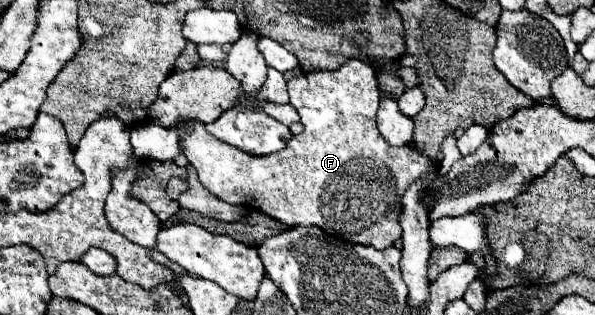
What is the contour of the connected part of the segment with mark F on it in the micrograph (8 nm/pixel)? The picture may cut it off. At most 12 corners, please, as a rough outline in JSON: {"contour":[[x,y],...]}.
{"contour":[[375,69],[287,83],[305,131],[251,157],[201,123],[185,157],[219,199],[387,249],[439,177],[375,125]]}

